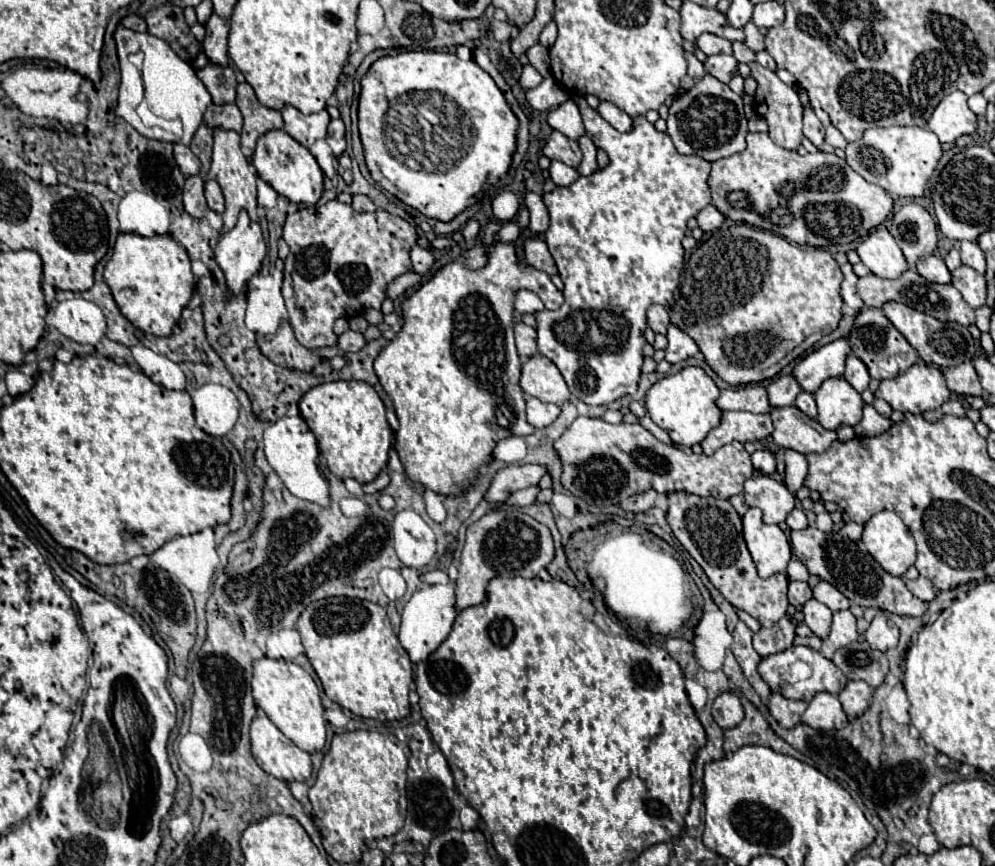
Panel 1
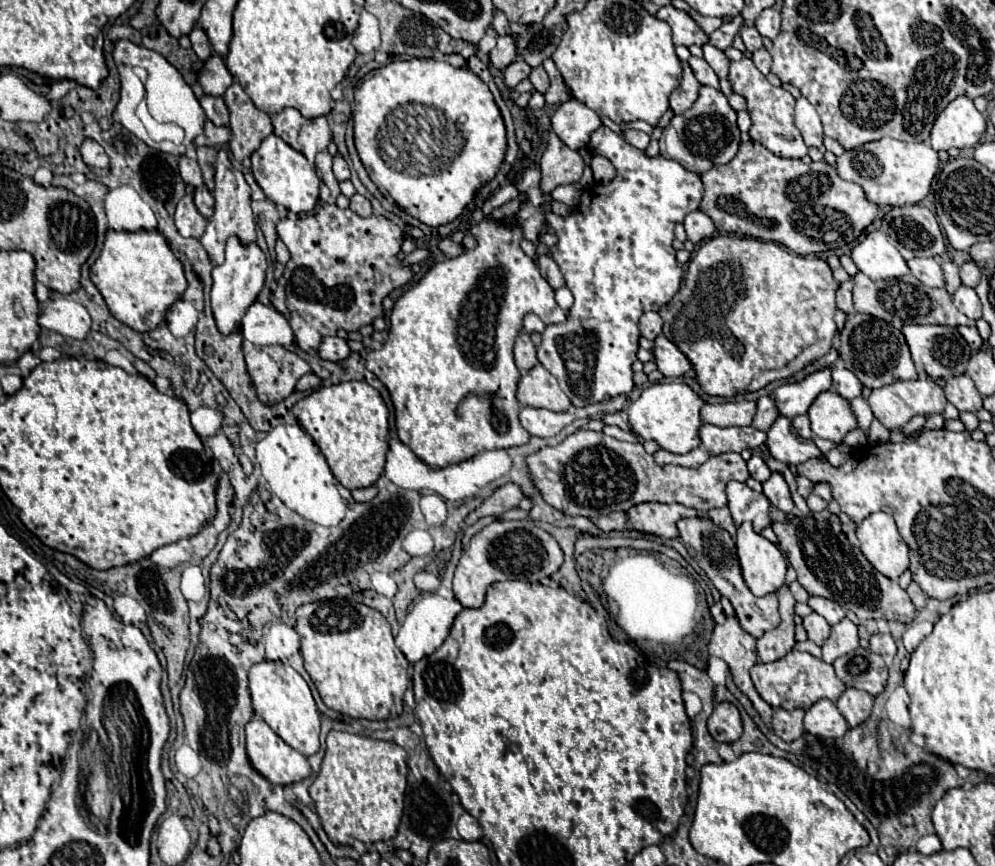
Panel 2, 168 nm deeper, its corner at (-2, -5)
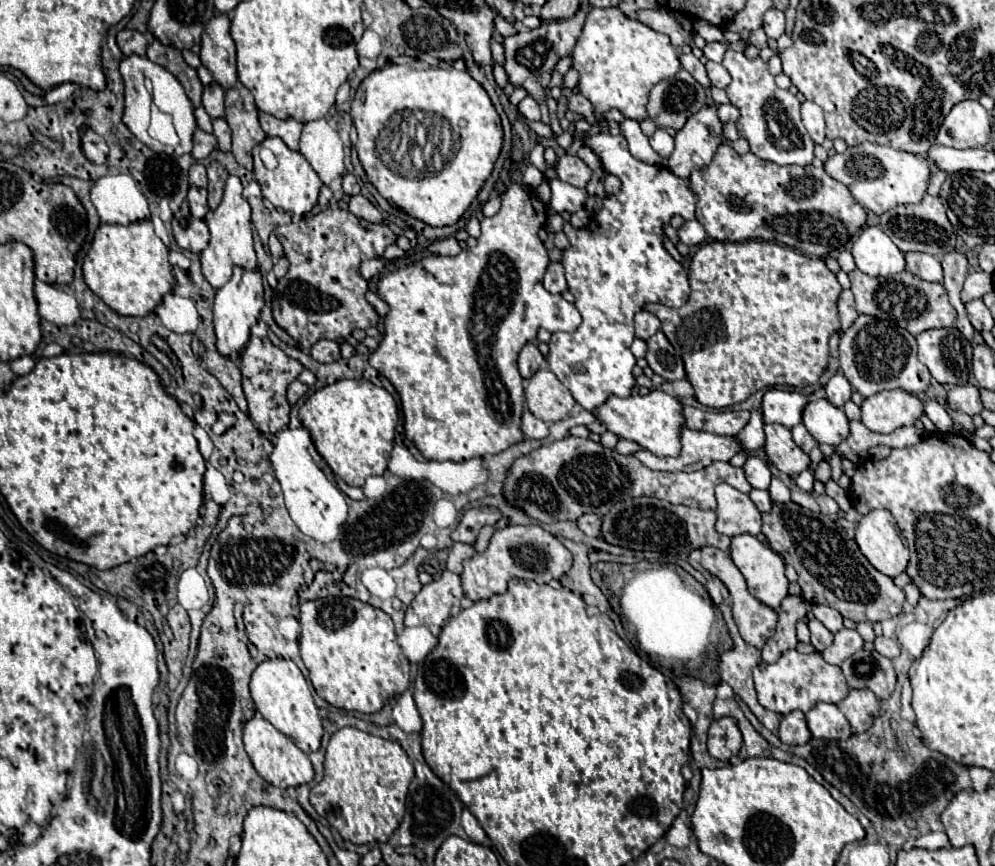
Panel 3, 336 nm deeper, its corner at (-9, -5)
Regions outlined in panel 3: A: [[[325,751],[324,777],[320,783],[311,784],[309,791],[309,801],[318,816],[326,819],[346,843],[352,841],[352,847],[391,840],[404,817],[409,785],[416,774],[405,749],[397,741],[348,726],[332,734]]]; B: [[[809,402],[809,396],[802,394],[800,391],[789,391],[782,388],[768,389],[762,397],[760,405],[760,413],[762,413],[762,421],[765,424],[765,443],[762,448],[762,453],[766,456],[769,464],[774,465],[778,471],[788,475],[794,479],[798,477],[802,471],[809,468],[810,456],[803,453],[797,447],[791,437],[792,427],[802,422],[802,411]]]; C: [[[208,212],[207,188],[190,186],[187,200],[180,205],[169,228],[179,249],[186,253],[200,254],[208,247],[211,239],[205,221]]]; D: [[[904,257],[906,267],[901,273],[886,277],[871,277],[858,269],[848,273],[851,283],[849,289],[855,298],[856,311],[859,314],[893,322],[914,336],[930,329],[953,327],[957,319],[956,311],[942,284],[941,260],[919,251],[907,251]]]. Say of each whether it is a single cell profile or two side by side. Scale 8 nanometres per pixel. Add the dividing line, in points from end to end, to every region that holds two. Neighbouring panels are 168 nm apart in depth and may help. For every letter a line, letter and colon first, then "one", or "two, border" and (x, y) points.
A: one
B: two, border (765, 424), (779, 423), (791, 429)
C: two, border (186, 201), (189, 211), (197, 218), (204, 219)
D: two, border (905, 270), (910, 270), (925, 280), (941, 283)

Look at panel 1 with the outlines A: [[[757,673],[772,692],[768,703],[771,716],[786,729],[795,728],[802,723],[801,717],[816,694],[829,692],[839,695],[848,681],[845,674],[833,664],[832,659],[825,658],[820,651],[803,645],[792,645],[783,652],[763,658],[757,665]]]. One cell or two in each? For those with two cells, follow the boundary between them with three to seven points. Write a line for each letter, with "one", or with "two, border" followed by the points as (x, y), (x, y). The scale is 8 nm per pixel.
A: two, border (772, 693), (780, 693), (790, 699), (797, 699), (807, 703)

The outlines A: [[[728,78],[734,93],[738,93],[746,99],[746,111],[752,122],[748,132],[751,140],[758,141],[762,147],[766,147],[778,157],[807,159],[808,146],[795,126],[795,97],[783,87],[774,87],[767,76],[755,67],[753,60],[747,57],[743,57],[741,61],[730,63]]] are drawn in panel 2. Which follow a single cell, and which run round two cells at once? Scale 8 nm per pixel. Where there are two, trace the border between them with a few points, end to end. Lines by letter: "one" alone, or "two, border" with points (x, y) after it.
A: one

